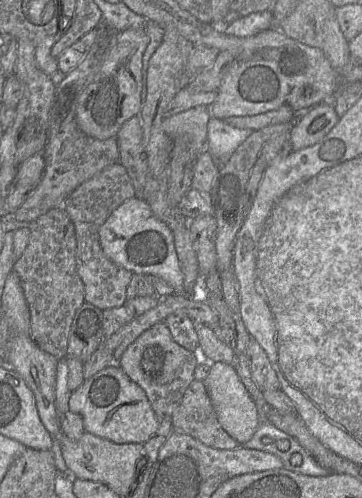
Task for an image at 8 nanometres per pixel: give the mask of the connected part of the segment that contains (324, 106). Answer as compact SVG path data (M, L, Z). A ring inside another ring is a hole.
M322 102L301 112L291 129L293 150L316 144L338 122L336 110L331 103Z

